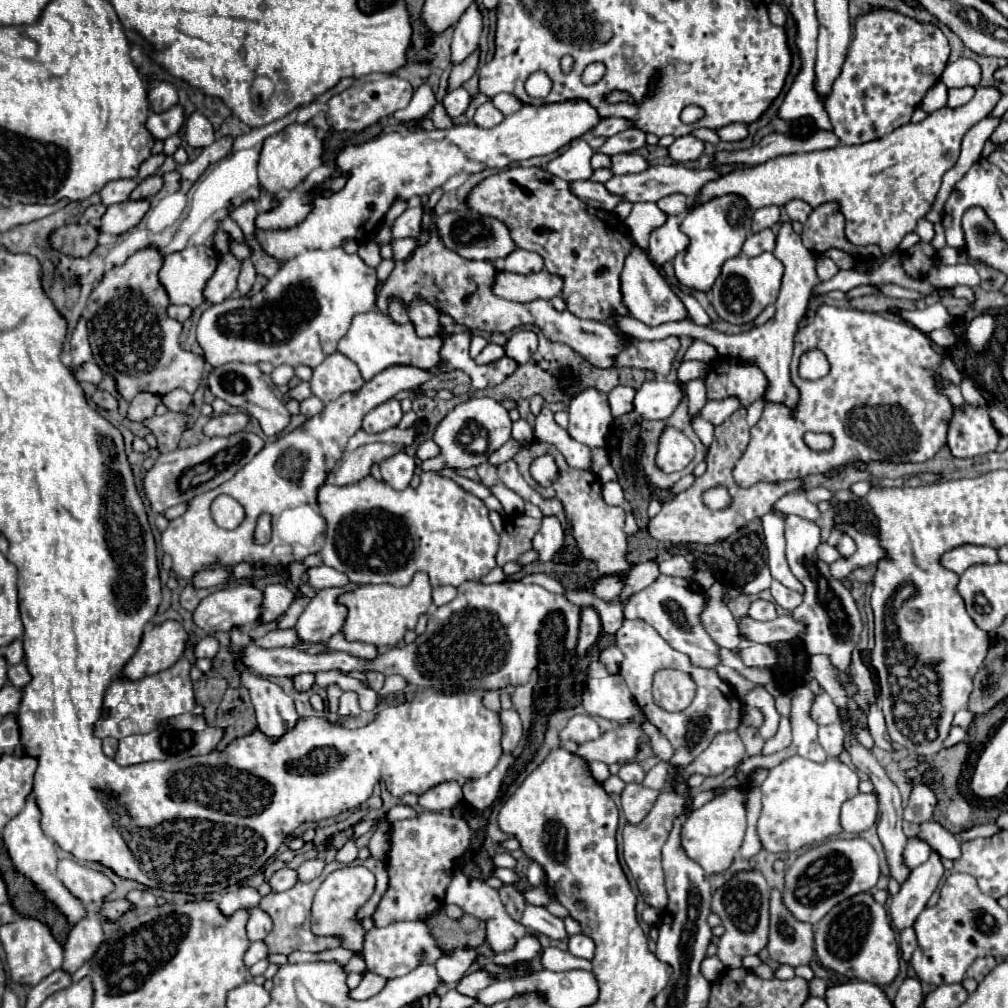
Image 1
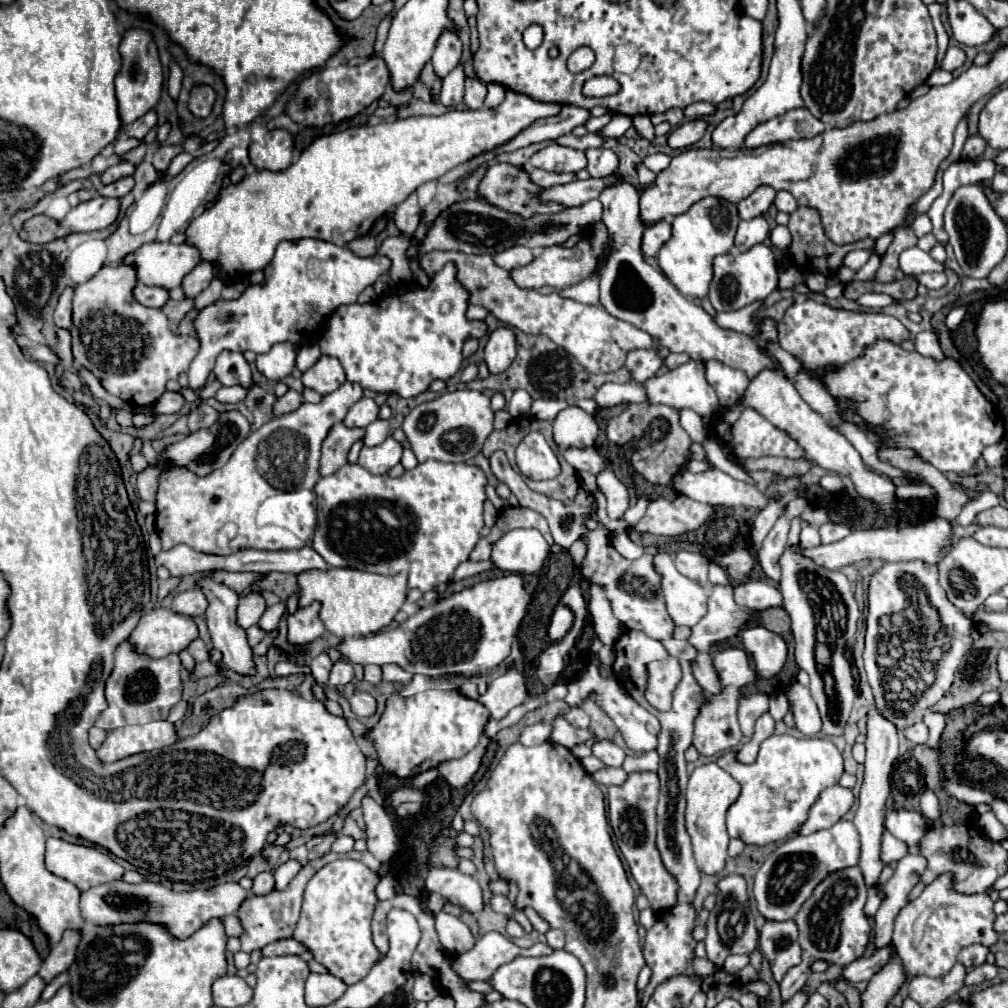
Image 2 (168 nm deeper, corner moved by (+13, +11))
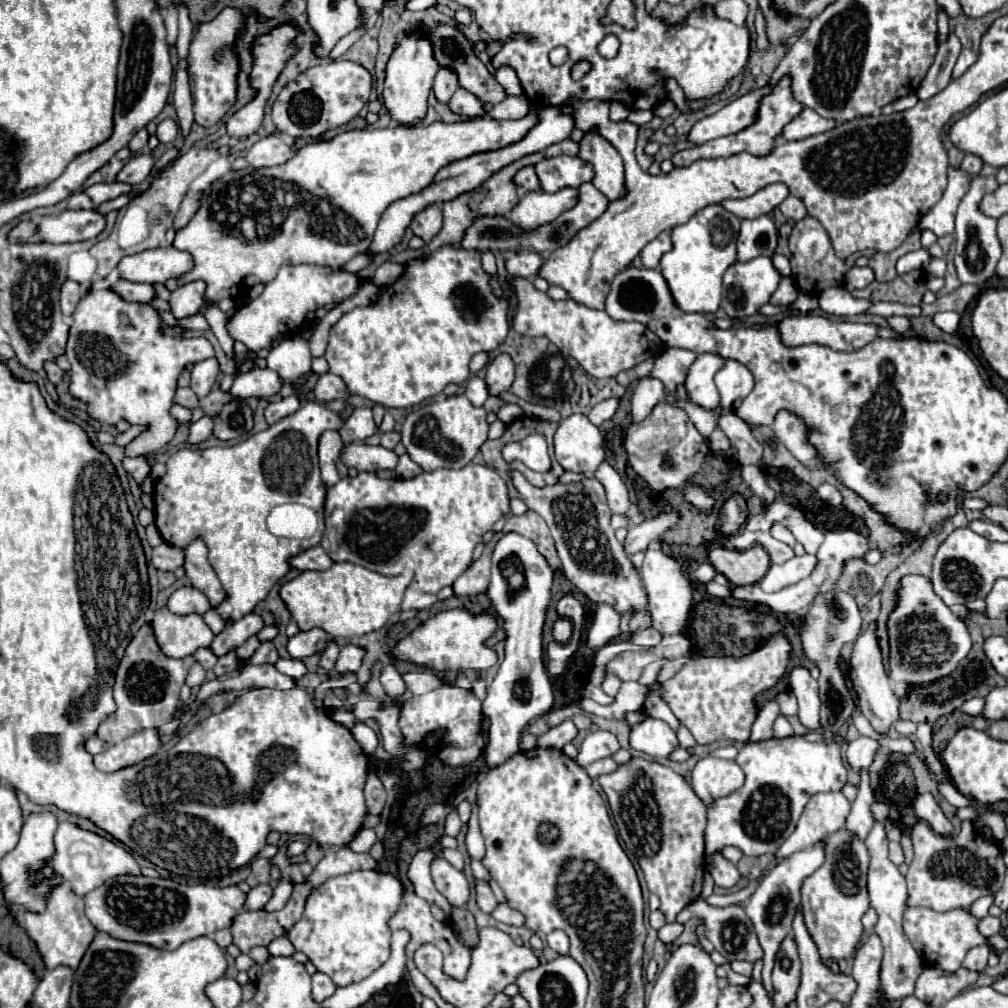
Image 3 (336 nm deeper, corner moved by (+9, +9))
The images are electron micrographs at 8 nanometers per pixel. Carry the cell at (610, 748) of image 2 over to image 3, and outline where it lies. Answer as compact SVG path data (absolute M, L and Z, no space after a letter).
M595 730L595 732L589 732L587 734L585 742L579 748L579 756L575 760L581 766L587 766L587 764L591 764L595 760L613 756L619 748L621 746L619 746L617 738L611 732L607 732L607 730Z

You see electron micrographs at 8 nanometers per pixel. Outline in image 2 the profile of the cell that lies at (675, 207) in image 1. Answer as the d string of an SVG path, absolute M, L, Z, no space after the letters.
M643 162L637 166L637 178L639 178L639 184L641 184L641 186L643 186L643 184L645 184L645 186L653 184L653 182L655 182L655 176L657 176L657 174L651 172Z

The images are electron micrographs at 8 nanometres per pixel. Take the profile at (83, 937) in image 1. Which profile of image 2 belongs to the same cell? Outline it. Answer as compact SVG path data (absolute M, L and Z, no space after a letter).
M67 930L63 934L63 940L51 948L49 956L45 958L45 962L41 964L39 976L45 980L45 984L49 984L55 976L59 976L61 972L69 970L69 966L75 960L75 946L79 942L79 932L71 932Z

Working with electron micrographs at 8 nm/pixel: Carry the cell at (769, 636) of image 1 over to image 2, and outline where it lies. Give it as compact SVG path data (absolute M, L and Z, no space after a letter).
M713 586L709 596L709 610L699 624L691 628L687 642L695 646L697 652L707 652L713 642L725 640L741 632L743 624L749 620L751 612L741 610L733 602L733 586Z

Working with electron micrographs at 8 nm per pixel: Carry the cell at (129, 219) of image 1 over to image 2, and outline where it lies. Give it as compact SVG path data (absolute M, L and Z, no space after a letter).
M95 196L89 202L83 202L75 206L61 222L61 228L67 228L69 232L93 232L103 230L109 224L117 220L119 212L119 200L117 198L103 198Z

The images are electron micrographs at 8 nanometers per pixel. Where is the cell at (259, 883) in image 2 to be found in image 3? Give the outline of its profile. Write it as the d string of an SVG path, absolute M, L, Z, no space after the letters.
M257 884L255 888L251 888L251 892L247 894L247 902L245 908L247 910L261 910L269 898L273 896L273 888L269 884Z

